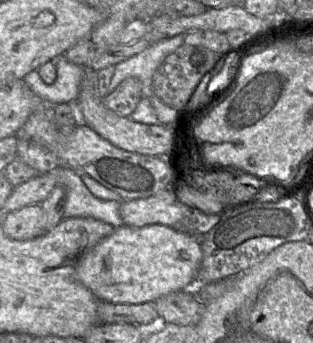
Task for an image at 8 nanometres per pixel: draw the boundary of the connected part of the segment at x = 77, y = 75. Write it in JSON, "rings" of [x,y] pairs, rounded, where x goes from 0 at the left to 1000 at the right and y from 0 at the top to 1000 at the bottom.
{"rings":[[[204,157],[176,166],[163,178],[182,207],[173,242],[147,245],[128,224],[121,204],[93,210],[73,227],[77,239],[112,274],[169,309],[240,294],[249,283],[275,198],[224,181]]]}

